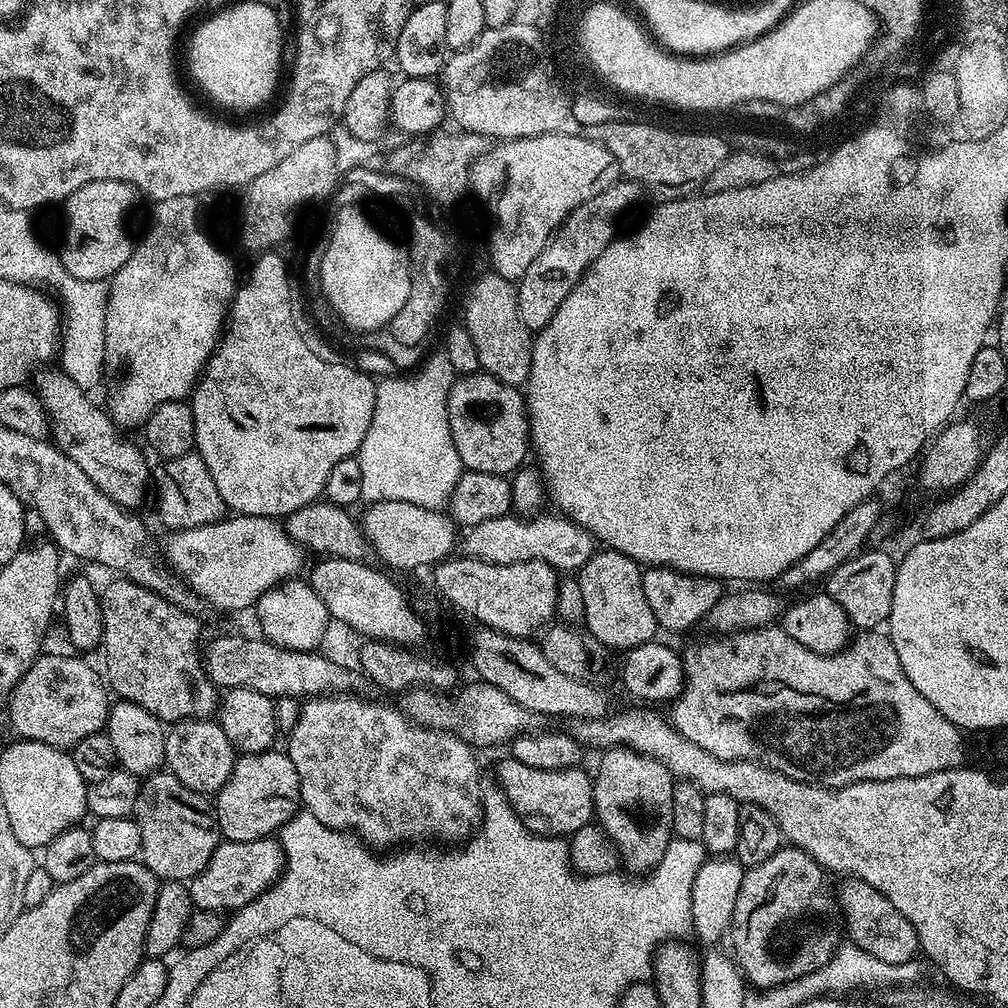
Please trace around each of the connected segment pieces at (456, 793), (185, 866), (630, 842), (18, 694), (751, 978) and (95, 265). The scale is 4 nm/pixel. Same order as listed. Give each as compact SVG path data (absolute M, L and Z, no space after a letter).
M325 694L305 699L300 705L300 717L294 730L287 733L286 751L290 762L294 762L294 770L298 770L300 798L306 811L314 814L314 818L318 818L322 826L359 836L373 850L396 850L401 846L424 842L420 840L437 840L440 843L437 845L440 846L452 846L457 842L467 841L482 823L482 783L480 784L480 768L476 765L475 754L472 753L473 745L447 730L424 728L420 724L415 724L399 707L391 708L388 704L379 704L376 700L363 700L356 695Z
M157 770L141 783L134 818L142 830L142 846L139 859L161 881L191 881L210 862L214 850L221 844L220 828L216 825L216 814L207 795L186 787L173 772Z
M609 748L601 756L604 757L601 758L600 765L597 766L596 772L594 771L594 779L592 781L594 806L596 807L595 819L598 821L600 827L603 828L604 833L608 835L612 845L616 848L616 855L620 858L623 871L628 874L647 874L651 872L653 868L660 865L668 849L668 843L674 839L672 830L672 785L674 783L674 777L664 764L649 756L644 756L640 752L633 752L631 748Z
M41 654L26 670L26 674L16 683L10 699L7 701L8 716L12 719L12 728L17 737L25 740L37 740L46 746L54 746L70 750L82 738L101 731L108 723L108 710L110 707L109 693L106 691L106 684L103 679L96 677L96 672L87 664L87 659L79 655L72 656L47 656Z
M782 846L770 858L766 858L766 862L762 862L758 866L747 869L744 874L744 881L738 890L738 902L734 902L734 914L732 915L732 926L730 929L730 940L736 943L736 952L734 951L735 959L738 961L738 967L747 983L762 984L760 986L777 986L786 984L792 980L797 980L799 976L805 976L808 972L818 970L822 966L826 966L826 962L830 962L833 952L840 947L842 943L842 920L838 915L838 900L828 889L828 880L825 869L822 867L819 860L814 859L809 852L803 852L795 846Z
M121 180L86 182L63 201L64 245L59 245L60 260L74 278L104 280L110 278L130 258L133 241L124 240L124 215L132 208L134 189Z

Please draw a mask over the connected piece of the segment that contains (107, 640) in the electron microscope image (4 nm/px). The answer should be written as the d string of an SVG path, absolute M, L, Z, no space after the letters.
M116 578L108 589L103 589L100 605L104 623L102 653L104 652L104 664L108 667L106 680L111 691L117 692L115 695L119 699L129 700L150 710L150 714L162 722L208 718L217 711L218 689L204 671L200 624L193 613L185 612L158 593L127 578Z

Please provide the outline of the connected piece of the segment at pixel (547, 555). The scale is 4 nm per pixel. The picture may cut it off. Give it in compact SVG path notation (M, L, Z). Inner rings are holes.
M509 514L502 518L490 518L486 522L478 522L463 533L458 544L459 551L465 557L485 560L491 564L517 564L541 560L561 573L575 573L588 561L593 552L597 551L597 541L591 532L578 527L568 517L559 514L551 515L541 514L525 518Z

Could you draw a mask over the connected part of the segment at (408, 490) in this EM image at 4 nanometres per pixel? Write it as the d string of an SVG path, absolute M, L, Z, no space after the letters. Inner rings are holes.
M436 350L413 376L395 374L377 383L374 418L358 453L365 501L401 500L435 509L447 505L462 471L448 421L448 395L457 378L450 358Z

